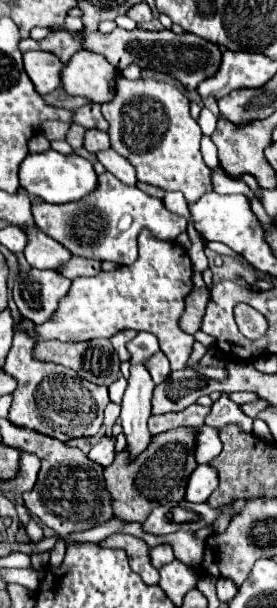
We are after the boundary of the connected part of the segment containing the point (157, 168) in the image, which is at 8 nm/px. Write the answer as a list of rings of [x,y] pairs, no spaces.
[[[120,76],[116,80],[116,100],[102,104],[102,114],[110,124],[110,144],[112,148],[126,156],[134,168],[140,182],[154,184],[162,190],[178,190],[184,194],[186,202],[196,202],[202,194],[212,192],[212,170],[206,166],[202,154],[200,154],[200,138],[202,130],[190,116],[190,100],[172,84],[156,82],[156,80],[126,80]]]

